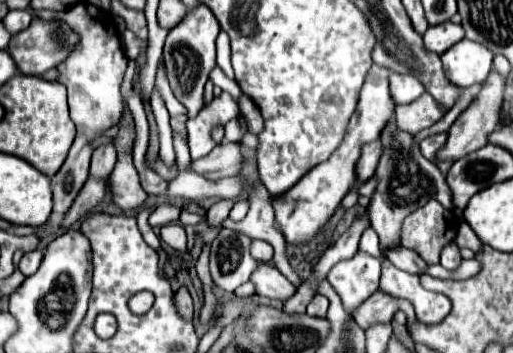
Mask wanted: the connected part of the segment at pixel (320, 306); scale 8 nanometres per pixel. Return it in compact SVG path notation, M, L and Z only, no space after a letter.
M317 295L317 297L313 297L313 301L307 305L307 315L311 315L311 317L325 317L327 307L329 307L327 297Z

